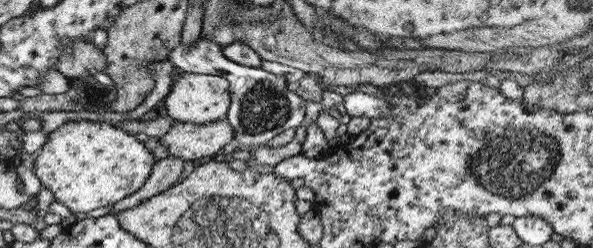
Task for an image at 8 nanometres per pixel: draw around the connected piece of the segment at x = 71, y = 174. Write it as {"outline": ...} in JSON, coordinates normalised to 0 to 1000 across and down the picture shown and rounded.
{"outline":[[[121,484],[81,536],[74,581],[61,609],[57,710],[66,742],[88,778],[91,810],[105,819],[132,871],[142,871],[162,835],[185,831],[241,746],[253,706],[261,641],[224,544],[179,492],[153,484]]]}

